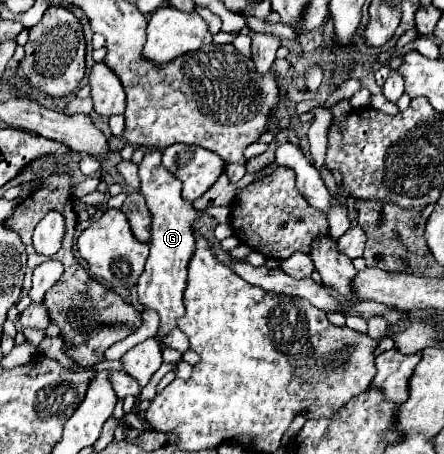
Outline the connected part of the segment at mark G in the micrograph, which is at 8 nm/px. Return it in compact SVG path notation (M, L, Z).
M147 150L143 162L139 164L139 178L141 178L141 194L147 200L147 206L153 214L153 226L151 226L151 254L147 258L145 270L137 284L139 302L143 308L157 310L161 316L159 332L167 334L177 326L177 318L185 314L183 306L183 288L187 284L187 262L193 256L195 250L195 236L193 236L193 220L199 214L209 214L216 217L220 224L230 222L231 208L227 206L211 206L203 212L197 212L189 202L183 202L181 196L181 182L175 180L173 174L165 170L161 164L161 152L159 150Z

